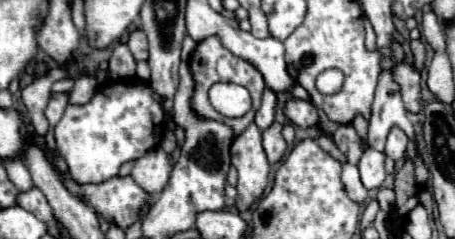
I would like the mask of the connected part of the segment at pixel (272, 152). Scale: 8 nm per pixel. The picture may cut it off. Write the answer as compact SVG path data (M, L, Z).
M273 122L265 132L263 132L263 148L267 152L267 158L271 164L279 162L287 150L287 144L285 144L285 138L281 134L283 130L283 124L279 122Z

